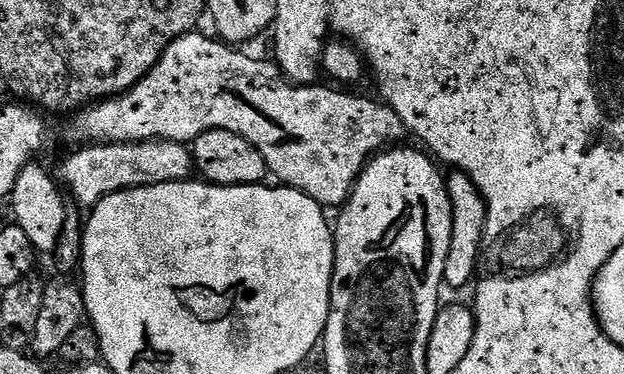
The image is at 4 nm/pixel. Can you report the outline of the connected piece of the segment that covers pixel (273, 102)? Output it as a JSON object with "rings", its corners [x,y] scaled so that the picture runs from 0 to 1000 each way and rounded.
{"rings":[[[309,86],[293,91],[285,107],[279,107],[266,128],[266,139],[253,160],[253,171],[247,171],[247,182],[231,206],[221,225],[215,225],[215,235],[208,235],[199,251],[191,251],[188,262],[168,262],[165,273],[157,273],[144,283],[135,286],[120,307],[122,316],[109,337],[109,358],[119,377],[135,385],[171,385],[175,380],[248,380],[258,369],[268,380],[293,380],[306,385],[314,377],[319,358],[329,358],[333,348],[367,348],[381,364],[388,364],[388,374],[399,380],[407,398],[417,409],[420,428],[429,444],[431,468],[444,489],[465,497],[471,508],[481,508],[490,524],[502,529],[506,543],[521,556],[550,553],[558,537],[571,484],[577,479],[577,463],[583,457],[587,436],[601,422],[604,412],[633,393],[641,366],[651,358],[644,321],[638,310],[638,299],[631,299],[627,283],[614,270],[601,273],[596,262],[575,262],[571,251],[556,251],[556,238],[534,235],[530,227],[513,230],[514,225],[502,225],[497,230],[476,230],[473,219],[463,219],[454,198],[449,195],[441,163],[429,160],[421,166],[417,155],[402,155],[397,144],[383,144],[383,131],[373,128],[367,115],[354,107],[351,99],[338,96],[332,102],[322,86]]]}

